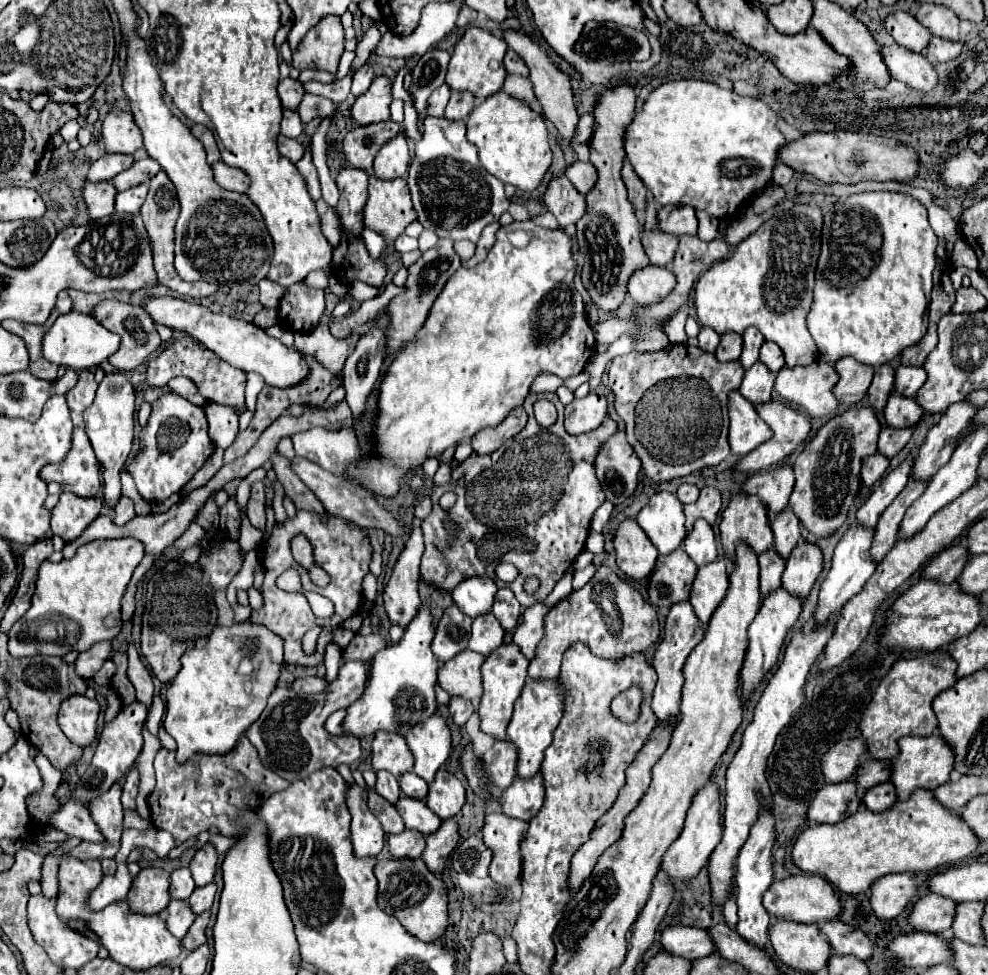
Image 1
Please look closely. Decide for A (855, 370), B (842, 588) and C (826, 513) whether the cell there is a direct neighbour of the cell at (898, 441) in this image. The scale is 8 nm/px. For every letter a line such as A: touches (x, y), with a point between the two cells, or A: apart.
A: apart
B: apart
C: touches (878, 440)

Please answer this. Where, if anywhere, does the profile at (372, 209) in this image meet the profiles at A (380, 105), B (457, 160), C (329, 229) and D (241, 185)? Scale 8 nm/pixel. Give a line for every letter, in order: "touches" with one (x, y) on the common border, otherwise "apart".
A: apart
B: touches (410, 198)
C: apart
D: apart

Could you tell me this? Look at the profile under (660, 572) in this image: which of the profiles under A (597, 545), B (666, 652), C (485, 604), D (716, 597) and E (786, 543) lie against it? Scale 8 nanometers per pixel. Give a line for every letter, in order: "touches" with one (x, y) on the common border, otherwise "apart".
A: apart
B: touches (679, 602)
C: apart
D: touches (692, 583)
E: apart

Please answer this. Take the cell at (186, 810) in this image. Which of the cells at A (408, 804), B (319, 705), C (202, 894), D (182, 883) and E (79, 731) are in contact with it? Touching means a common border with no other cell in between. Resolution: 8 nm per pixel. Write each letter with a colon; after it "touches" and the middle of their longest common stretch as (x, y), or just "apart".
A: apart
B: touches (259, 755)
C: apart
D: apart
E: apart

